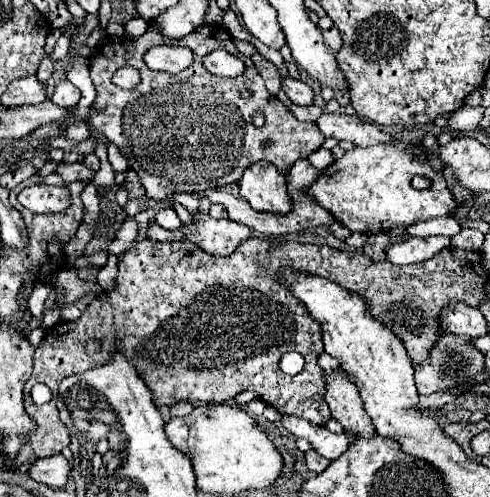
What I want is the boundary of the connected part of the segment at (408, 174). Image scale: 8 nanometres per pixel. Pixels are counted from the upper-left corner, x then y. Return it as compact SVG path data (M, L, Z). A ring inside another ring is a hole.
M401 129L395 133L395 143L379 143L373 147L353 147L345 155L333 161L321 173L311 187L307 187L307 197L325 207L341 225L349 231L373 235L385 233L389 229L407 229L413 223L429 221L435 217L449 217L457 209L457 201L447 187L441 171L433 169L427 159L411 155L415 147L423 141L421 129ZM415 175L429 177L433 185L425 191L413 189L411 181Z

